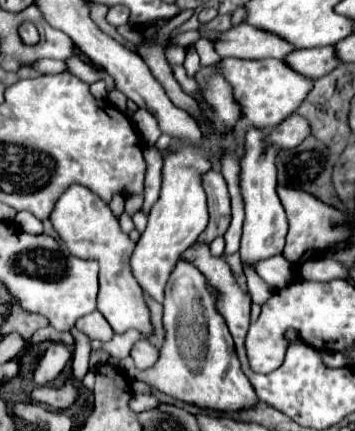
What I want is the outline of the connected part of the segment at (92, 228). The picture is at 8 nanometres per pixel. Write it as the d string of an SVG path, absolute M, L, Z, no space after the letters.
M71 185L59 199L49 215L49 221L67 249L81 259L95 259L99 261L99 297L97 309L103 313L107 323L115 333L125 333L127 329L139 329L143 337L151 333L149 309L143 301L143 291L133 277L129 259L135 249L135 243L125 235L119 227L119 219L113 215L107 203L99 199L93 191L83 185Z

